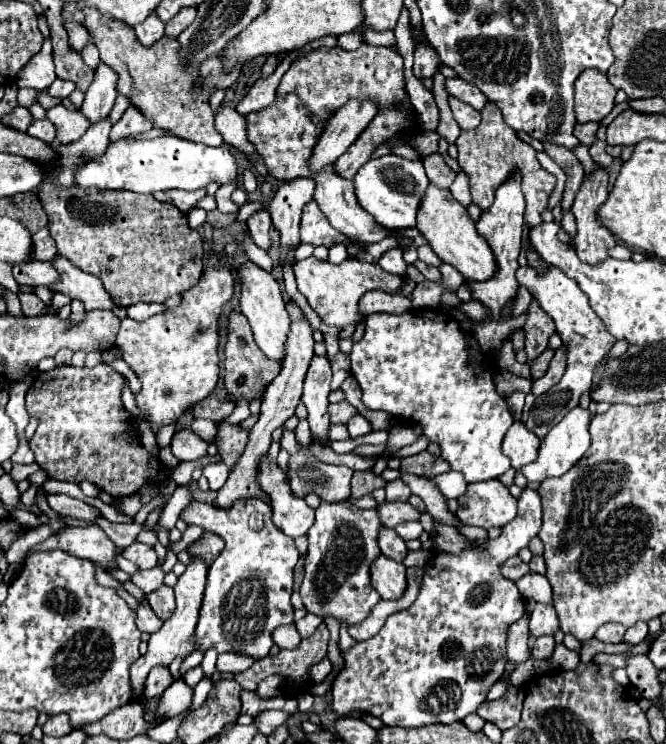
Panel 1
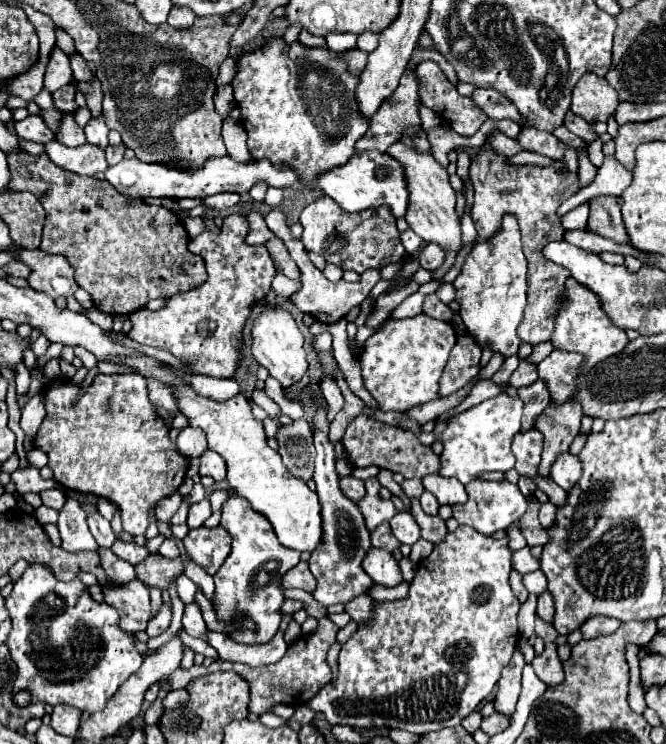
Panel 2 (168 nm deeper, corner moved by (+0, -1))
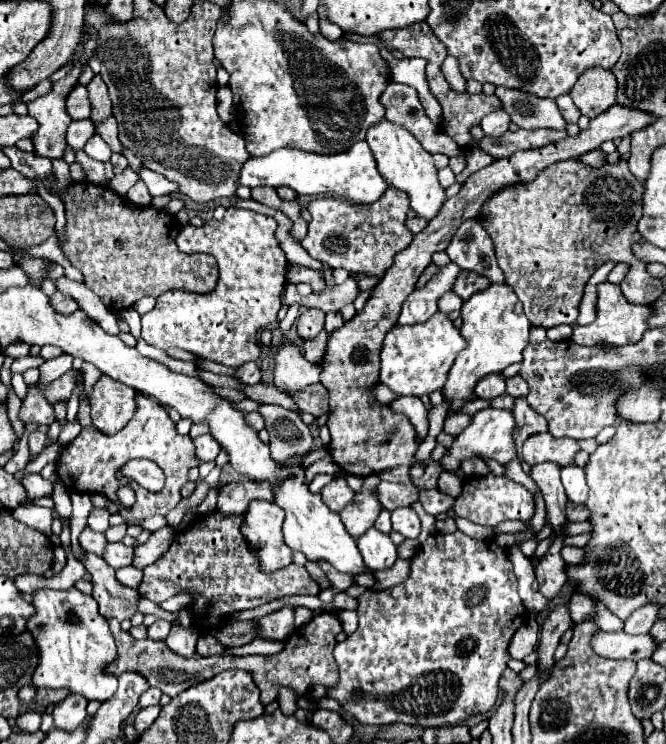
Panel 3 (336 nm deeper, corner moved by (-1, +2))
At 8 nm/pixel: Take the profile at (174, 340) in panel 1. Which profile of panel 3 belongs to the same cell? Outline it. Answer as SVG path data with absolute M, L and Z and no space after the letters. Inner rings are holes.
M227 208L223 220L207 220L201 228L183 226L177 236L177 246L185 254L205 252L215 256L219 268L219 280L211 294L189 294L179 290L169 290L157 298L157 306L141 316L141 338L151 346L179 346L187 352L193 352L199 358L213 360L225 366L243 366L245 362L257 360L259 340L257 334L261 328L271 326L277 320L277 312L281 310L281 292L285 284L285 254L279 248L273 232L277 222L271 216L257 214L245 208Z

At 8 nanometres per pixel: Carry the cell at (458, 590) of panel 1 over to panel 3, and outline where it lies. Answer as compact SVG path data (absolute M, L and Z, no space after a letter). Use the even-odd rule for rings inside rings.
M457 530L453 534L439 534L439 532L431 534L421 544L421 550L415 554L415 558L411 562L409 578L403 584L393 586L393 588L365 590L359 596L357 614L359 614L359 628L335 646L333 656L339 666L339 680L335 686L327 688L327 698L337 700L343 714L353 716L361 724L369 724L369 726L387 726L387 724L413 724L415 726L417 724L423 728L439 728L439 726L455 726L469 716L483 714L493 708L493 704L497 702L497 694L499 694L499 688L497 688L499 676L507 668L507 662L511 660L511 654L507 648L509 648L509 642L511 642L515 630L525 620L525 606L517 594L517 578L513 574L513 564L507 558L507 550L497 546L493 540L481 542L481 540L475 540L467 534L463 534L461 530Z

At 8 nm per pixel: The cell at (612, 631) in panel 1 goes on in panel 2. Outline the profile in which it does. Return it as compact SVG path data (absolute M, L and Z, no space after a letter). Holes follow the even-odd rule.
M592 615L588 617L580 631L584 635L584 639L592 639L592 637L598 637L598 635L608 635L612 631L616 631L620 627L620 621L612 619L612 617L604 617L604 615Z

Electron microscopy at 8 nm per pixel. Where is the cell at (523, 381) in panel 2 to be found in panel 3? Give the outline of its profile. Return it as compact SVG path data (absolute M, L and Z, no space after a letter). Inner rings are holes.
M515 374L511 378L507 378L507 394L511 394L513 398L517 396L527 396L529 392L529 384L525 384L525 380L521 380L521 374Z

